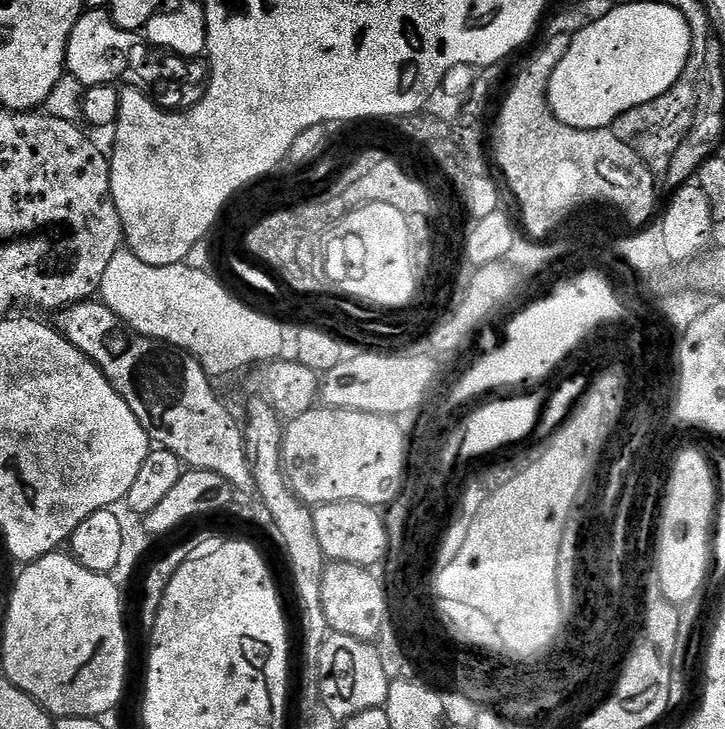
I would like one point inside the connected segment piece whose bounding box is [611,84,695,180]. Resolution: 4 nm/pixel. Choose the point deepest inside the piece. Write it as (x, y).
(655, 130)

